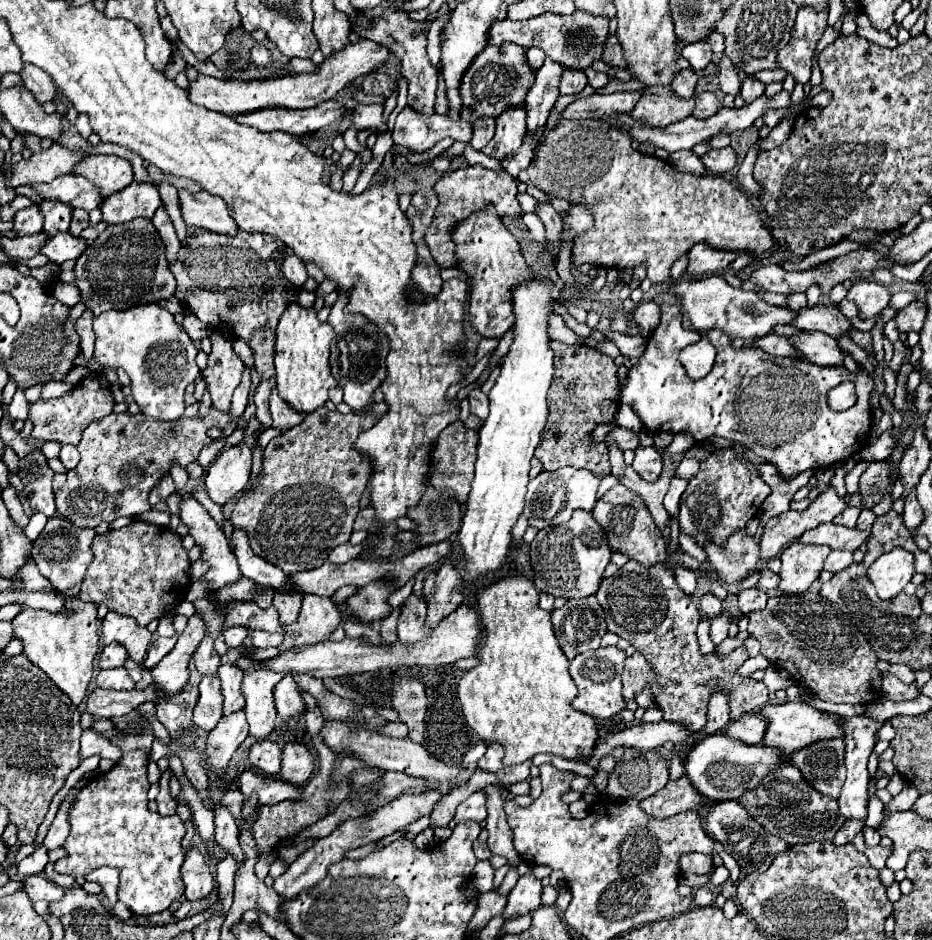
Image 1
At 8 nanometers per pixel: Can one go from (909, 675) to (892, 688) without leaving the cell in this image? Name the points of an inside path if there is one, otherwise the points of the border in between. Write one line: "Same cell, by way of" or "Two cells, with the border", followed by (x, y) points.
Two cells, with the border (888, 673), (890, 675), (895, 675), (899, 680), (901, 680), (901, 682), (904, 682), (905, 684), (911, 685), (915, 683)

